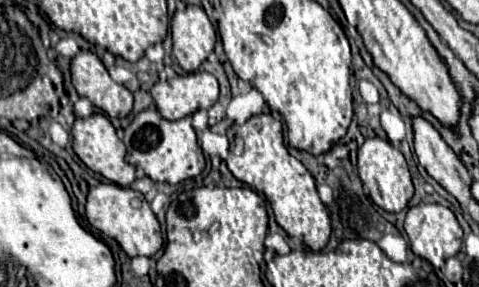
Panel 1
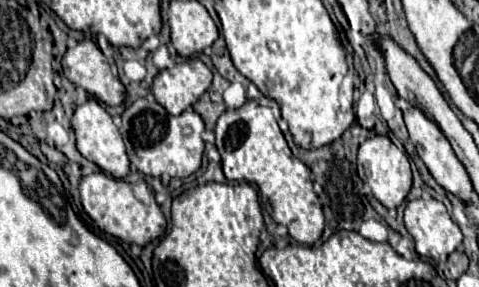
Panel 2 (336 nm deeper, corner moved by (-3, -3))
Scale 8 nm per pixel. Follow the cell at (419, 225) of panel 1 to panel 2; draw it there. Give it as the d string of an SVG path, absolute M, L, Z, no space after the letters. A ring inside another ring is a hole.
M411 200L405 208L405 228L415 240L415 250L423 258L443 262L461 246L463 234L451 220L443 202Z

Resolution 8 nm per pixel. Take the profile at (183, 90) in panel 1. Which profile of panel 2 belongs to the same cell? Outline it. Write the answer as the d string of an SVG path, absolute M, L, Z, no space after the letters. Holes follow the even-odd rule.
M189 58L183 64L175 64L171 70L161 70L155 76L151 92L169 114L179 116L207 92L211 80L213 74L201 60Z

